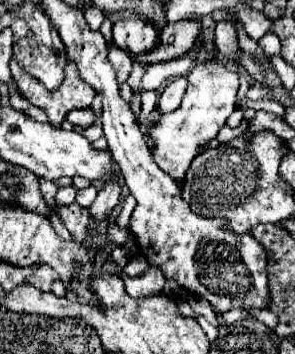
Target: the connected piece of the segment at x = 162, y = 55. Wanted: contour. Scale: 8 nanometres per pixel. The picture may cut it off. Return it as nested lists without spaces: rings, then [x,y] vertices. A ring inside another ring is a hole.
[[[188,19],[188,21],[168,23],[158,33],[156,49],[152,49],[152,53],[134,55],[134,61],[142,63],[142,65],[152,65],[152,63],[164,63],[164,61],[184,57],[194,47],[200,31],[202,31],[200,21],[190,21]]]

